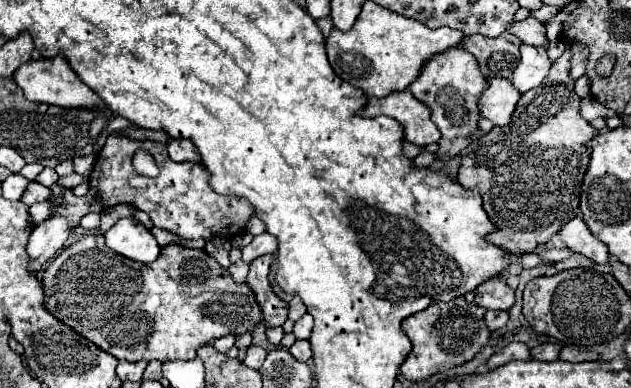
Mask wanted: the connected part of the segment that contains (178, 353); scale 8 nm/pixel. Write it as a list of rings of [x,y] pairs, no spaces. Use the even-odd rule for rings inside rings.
[[[86,234],[56,256],[42,274],[42,288],[44,308],[50,314],[114,358],[132,362],[190,360],[196,356],[198,346],[204,346],[220,336],[240,336],[250,332],[262,318],[254,292],[248,284],[236,284],[232,276],[204,250],[170,244],[160,250],[160,256],[154,262],[142,264],[114,254],[114,250],[104,244],[102,234]]]

